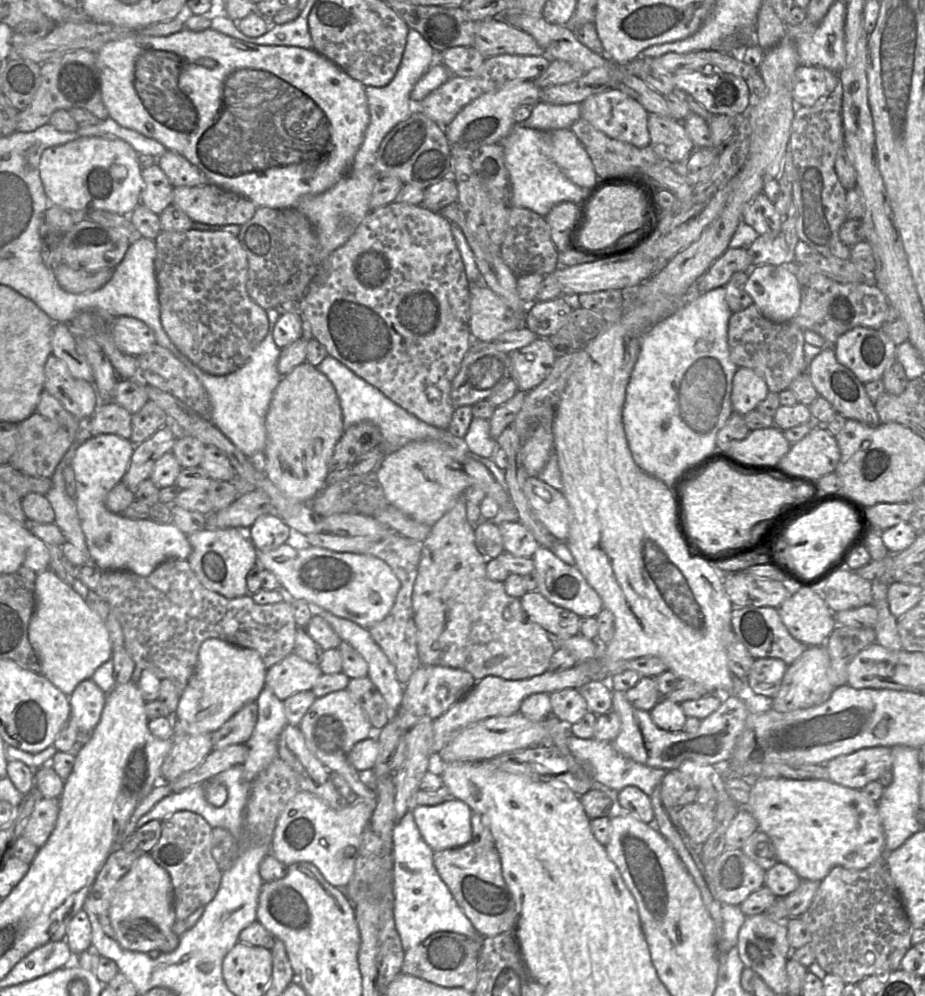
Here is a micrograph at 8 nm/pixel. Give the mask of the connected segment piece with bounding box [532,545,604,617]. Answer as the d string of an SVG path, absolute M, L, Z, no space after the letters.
M540 546L532 556L537 577L537 589L544 598L556 606L574 612L579 617L596 617L604 608L597 592L589 585L584 576L573 565L560 560L550 549Z

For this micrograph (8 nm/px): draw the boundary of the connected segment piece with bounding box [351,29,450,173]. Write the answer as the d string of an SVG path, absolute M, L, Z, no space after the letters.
M409 29L401 63L392 81L383 87L365 87L370 119L363 141L353 158L351 172L355 173L368 165L373 165L382 140L398 123L411 115L412 103L422 101L449 78L450 71L438 62L436 51L419 32Z

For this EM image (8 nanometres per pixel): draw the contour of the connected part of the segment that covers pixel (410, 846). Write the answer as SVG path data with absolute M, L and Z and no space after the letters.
M409 810L396 822L393 830L394 919L404 951L436 932L480 936L435 868L434 852L423 839L413 811Z

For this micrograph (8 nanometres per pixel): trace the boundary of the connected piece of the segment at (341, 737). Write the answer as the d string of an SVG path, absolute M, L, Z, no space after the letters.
M346 689L316 698L302 718L299 728L308 748L330 772L341 775L360 798L376 799L376 791L362 782L359 771L349 760L354 745L371 737L375 733L374 728Z

